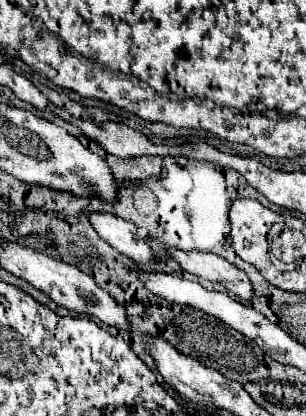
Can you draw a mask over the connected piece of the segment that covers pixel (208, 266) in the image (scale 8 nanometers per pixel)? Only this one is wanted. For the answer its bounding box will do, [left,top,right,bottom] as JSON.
[166,251,254,299]

